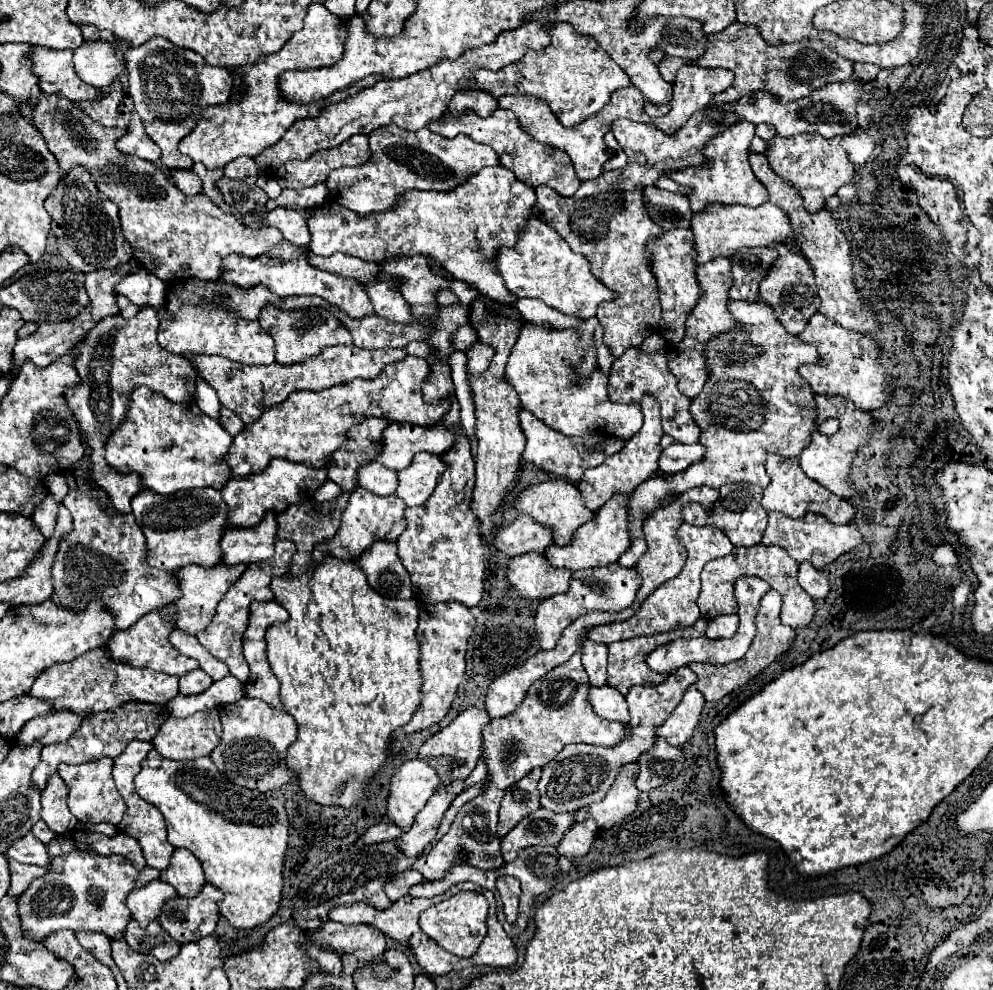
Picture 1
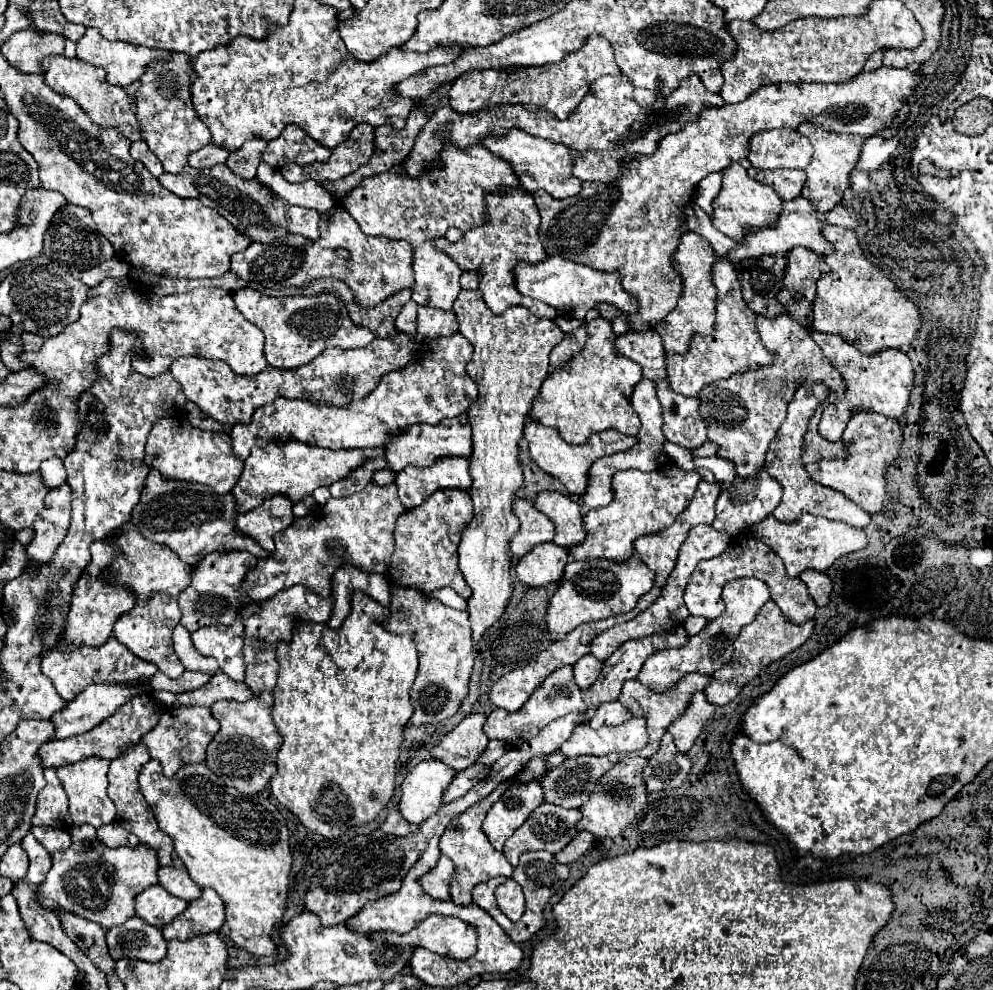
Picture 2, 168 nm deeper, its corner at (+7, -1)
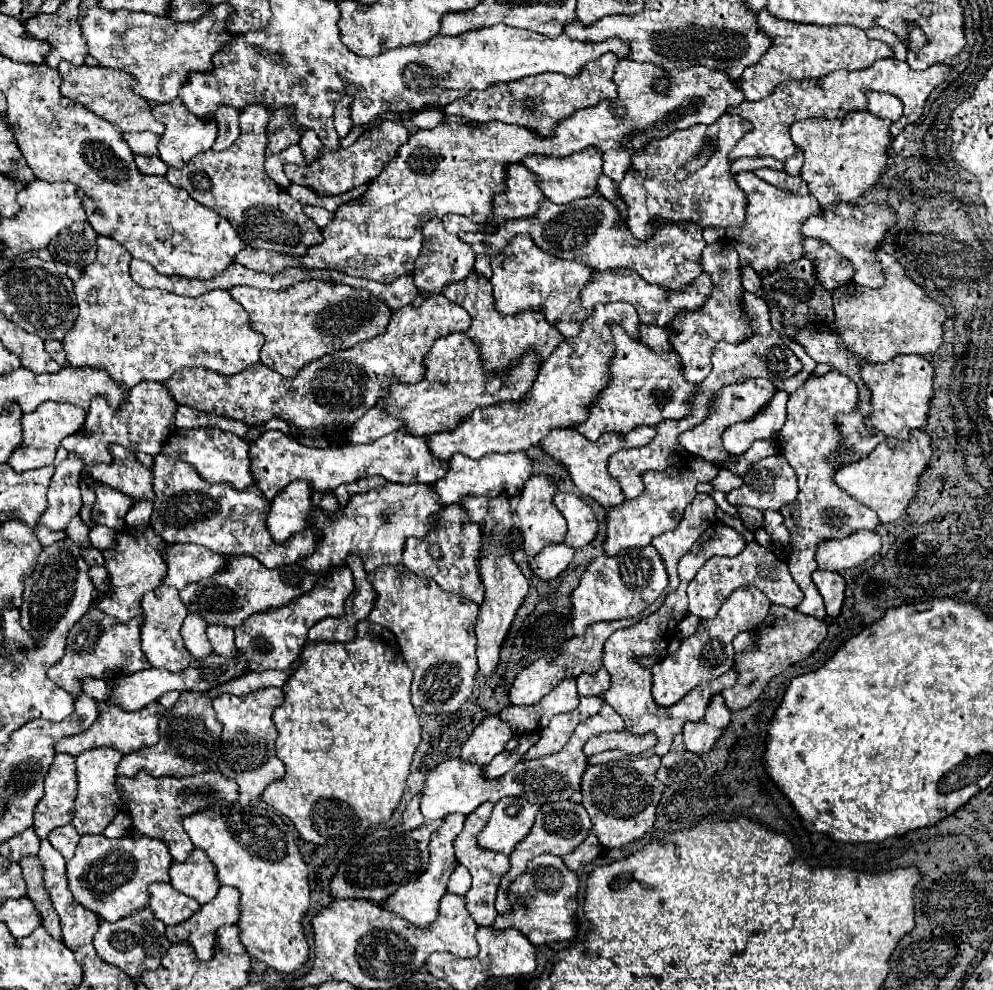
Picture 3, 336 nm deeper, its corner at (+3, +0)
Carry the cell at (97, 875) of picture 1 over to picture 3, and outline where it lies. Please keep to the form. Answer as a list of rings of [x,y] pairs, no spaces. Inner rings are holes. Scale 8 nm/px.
[[[133,830],[117,840],[101,834],[81,836],[73,858],[67,860],[67,884],[77,904],[107,922],[117,922],[149,904],[147,886],[151,882],[169,882],[167,870],[171,862],[173,858],[161,840]]]

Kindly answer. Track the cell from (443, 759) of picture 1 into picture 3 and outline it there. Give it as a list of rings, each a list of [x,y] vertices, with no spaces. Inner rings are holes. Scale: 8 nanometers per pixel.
[[[487,716],[465,740],[461,746],[459,758],[471,764],[485,766],[489,764],[505,746],[505,742],[513,736],[509,724],[505,724],[499,716]]]

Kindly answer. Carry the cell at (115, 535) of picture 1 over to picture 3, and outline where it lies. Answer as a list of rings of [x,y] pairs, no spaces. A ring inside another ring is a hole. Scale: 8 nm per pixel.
[[[173,544],[163,552],[167,562],[167,576],[163,584],[183,590],[191,582],[213,576],[225,566],[225,558],[193,544]]]

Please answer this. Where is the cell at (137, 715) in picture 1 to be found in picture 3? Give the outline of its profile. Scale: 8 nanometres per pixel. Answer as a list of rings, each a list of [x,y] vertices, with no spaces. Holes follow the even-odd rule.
[[[159,702],[147,704],[145,708],[135,710],[135,712],[123,712],[117,706],[107,706],[89,730],[81,732],[77,736],[69,736],[65,740],[59,740],[55,744],[55,752],[77,756],[79,752],[89,750],[89,748],[115,748],[115,750],[119,750],[121,754],[127,756],[131,752],[141,750],[143,746],[153,746],[153,744],[159,742],[159,720],[165,716],[165,712],[167,710]]]

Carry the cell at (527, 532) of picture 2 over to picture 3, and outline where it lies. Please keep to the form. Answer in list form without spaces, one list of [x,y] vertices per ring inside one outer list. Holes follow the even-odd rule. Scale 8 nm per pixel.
[[[531,476],[521,494],[515,498],[515,516],[517,516],[517,528],[523,534],[523,550],[527,556],[535,556],[539,554],[545,546],[549,544],[557,544],[563,542],[565,534],[567,534],[567,522],[561,516],[561,512],[553,506],[553,496],[555,496],[557,488],[551,484],[551,480],[547,476]]]

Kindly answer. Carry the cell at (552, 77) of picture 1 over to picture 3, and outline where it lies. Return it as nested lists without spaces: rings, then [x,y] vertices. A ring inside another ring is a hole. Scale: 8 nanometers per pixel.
[[[607,52],[595,62],[589,62],[587,68],[583,68],[577,76],[569,78],[563,74],[535,74],[529,78],[505,82],[505,84],[493,84],[485,90],[473,90],[467,96],[451,102],[445,106],[443,112],[459,114],[475,122],[507,122],[507,124],[519,124],[529,130],[535,130],[541,136],[549,136],[555,128],[555,124],[567,116],[571,116],[579,108],[595,106],[597,102],[605,98],[617,96],[617,86],[613,82],[613,68],[617,64],[617,56],[613,52]]]

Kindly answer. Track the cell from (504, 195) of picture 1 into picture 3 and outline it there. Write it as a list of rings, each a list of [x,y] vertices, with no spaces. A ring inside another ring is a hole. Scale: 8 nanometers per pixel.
[[[517,234],[513,240],[509,240],[507,248],[501,252],[491,250],[487,242],[473,244],[475,254],[489,254],[491,258],[491,284],[493,284],[493,298],[495,298],[495,310],[501,316],[517,314],[521,310],[535,310],[543,312],[545,318],[565,336],[573,338],[581,332],[581,324],[591,316],[591,310],[581,308],[579,292],[585,286],[585,282],[591,278],[589,266],[581,262],[561,260],[555,258],[537,244],[533,244],[533,238],[529,234]]]

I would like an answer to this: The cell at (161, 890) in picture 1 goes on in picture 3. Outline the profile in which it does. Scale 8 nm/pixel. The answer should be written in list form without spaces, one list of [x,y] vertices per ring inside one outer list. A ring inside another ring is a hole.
[[[151,884],[149,896],[151,912],[157,916],[157,920],[161,920],[167,926],[191,918],[201,908],[193,898],[177,892],[171,884]]]

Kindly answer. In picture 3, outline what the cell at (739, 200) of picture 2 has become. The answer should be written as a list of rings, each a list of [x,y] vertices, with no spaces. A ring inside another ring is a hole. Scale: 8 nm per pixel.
[[[739,172],[737,184],[743,188],[747,196],[747,218],[741,228],[727,228],[725,238],[733,244],[739,254],[739,260],[749,262],[759,276],[773,272],[779,264],[793,262],[805,254],[803,250],[803,236],[799,232],[805,218],[811,214],[819,214],[819,204],[815,196],[793,194],[789,190],[781,190],[765,180],[757,178],[753,172]]]

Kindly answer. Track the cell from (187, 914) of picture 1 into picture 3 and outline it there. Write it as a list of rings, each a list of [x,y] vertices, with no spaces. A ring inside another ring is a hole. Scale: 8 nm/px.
[[[221,886],[217,896],[201,906],[185,924],[167,928],[167,938],[171,942],[189,940],[195,948],[199,960],[209,960],[213,956],[215,932],[225,924],[235,924],[239,918],[239,892],[231,886]]]

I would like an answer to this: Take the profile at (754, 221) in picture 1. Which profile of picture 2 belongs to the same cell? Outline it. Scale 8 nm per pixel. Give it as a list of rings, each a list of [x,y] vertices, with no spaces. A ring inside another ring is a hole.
[[[805,197],[785,201],[783,213],[781,213],[777,225],[773,229],[759,229],[757,233],[749,233],[749,237],[745,237],[745,241],[739,243],[739,247],[733,253],[729,253],[727,259],[729,261],[739,261],[739,259],[745,259],[745,257],[787,255],[793,247],[807,247],[807,249],[813,249],[821,255],[833,253],[833,243],[829,243],[823,237],[823,231],[821,231],[823,225],[837,225],[837,227],[845,227],[845,229],[855,229],[859,225],[859,213],[853,211],[851,207],[843,207],[843,205],[837,205],[835,209],[831,209],[827,213],[821,213]]]

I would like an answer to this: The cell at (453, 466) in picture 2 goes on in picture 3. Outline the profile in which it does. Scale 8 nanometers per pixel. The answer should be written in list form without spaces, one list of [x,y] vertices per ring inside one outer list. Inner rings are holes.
[[[523,452],[489,454],[489,456],[483,456],[481,460],[471,460],[461,454],[453,454],[449,460],[449,466],[451,468],[447,470],[447,474],[441,480],[437,480],[437,484],[431,484],[433,492],[437,492],[443,504],[455,504],[469,496],[495,498],[501,490],[507,490],[509,496],[517,496],[523,490],[523,484],[527,482],[527,478],[531,476],[531,460]]]

